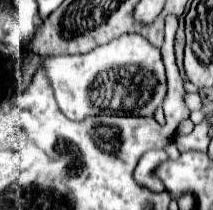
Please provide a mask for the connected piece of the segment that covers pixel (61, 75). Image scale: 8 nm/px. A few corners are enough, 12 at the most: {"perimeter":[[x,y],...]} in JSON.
{"perimeter":[[123,34],[47,68],[59,108],[153,116],[159,48]]}

